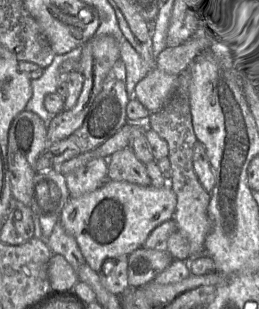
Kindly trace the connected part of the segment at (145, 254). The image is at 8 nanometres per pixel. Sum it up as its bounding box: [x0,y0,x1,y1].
[128,246,173,288]

